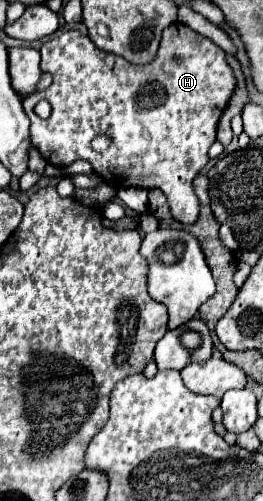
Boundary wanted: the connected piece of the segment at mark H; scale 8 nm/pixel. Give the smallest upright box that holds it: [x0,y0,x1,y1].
[24,24,236,224]

